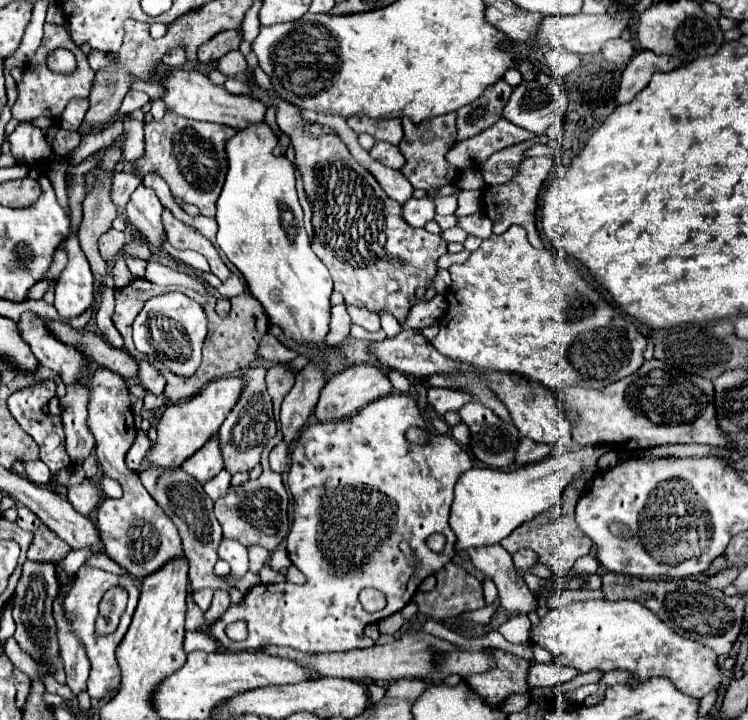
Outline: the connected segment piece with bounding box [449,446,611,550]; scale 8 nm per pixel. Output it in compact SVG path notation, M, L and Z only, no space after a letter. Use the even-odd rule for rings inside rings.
M585 446L581 454L569 454L567 450L555 450L541 464L529 464L513 472L493 470L493 468L471 468L461 474L455 486L455 500L451 504L449 524L457 534L457 550L499 544L517 526L529 522L533 516L541 514L549 506L557 504L569 478L585 466L585 470L595 472L599 456L609 452L605 446Z

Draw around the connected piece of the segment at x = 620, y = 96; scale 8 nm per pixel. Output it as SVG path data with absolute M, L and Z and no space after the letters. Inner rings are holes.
M651 50L637 52L627 62L627 68L623 72L623 78L621 78L621 84L619 84L619 90L613 98L613 102L617 106L629 104L649 84L653 74L671 72L671 70L675 70L675 64L677 62L671 56L657 56Z

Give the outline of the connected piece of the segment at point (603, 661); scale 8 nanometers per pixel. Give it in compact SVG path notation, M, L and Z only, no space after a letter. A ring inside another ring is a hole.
M583 600L553 608L531 628L531 642L549 650L555 658L565 658L565 666L581 672L593 668L603 672L623 668L633 674L633 680L665 676L673 680L677 690L697 700L727 682L727 672L719 666L719 658L713 650L701 646L701 642L673 634L651 610L631 600Z

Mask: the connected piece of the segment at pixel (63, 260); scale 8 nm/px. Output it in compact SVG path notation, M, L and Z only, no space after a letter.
M59 248L56 250L53 262L47 274L45 274L44 280L56 280L59 277L59 274L63 271L68 262L67 252L64 248Z

